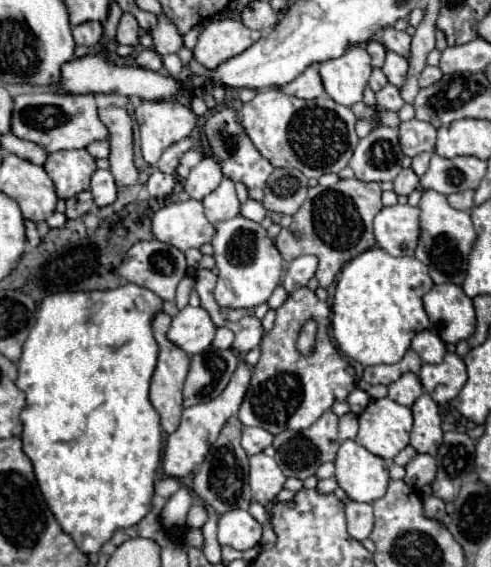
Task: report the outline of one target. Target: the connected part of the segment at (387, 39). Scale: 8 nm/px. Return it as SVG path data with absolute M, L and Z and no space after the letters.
M385 27L381 31L381 43L389 51L395 51L395 53L407 57L409 55L409 45L411 45L411 35L407 31L397 31L395 27Z

